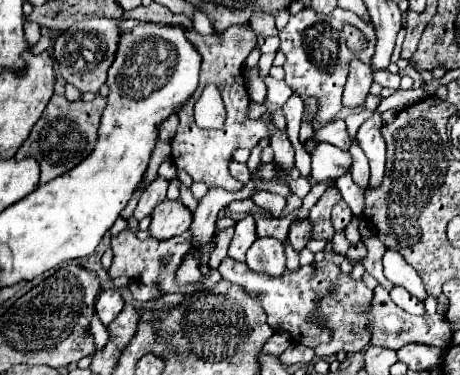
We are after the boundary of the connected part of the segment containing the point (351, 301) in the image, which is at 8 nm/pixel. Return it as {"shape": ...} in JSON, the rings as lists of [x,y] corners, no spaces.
{"shape":[[[226,258],[218,270],[224,280],[240,284],[250,296],[260,298],[274,332],[290,332],[296,342],[312,348],[316,356],[332,356],[340,350],[364,352],[370,346],[370,326],[366,326],[366,318],[362,318],[362,314],[368,314],[374,290],[370,290],[362,280],[354,280],[350,274],[344,274],[334,262],[322,260],[312,262],[310,266],[300,266],[298,270],[286,268],[278,278],[258,274],[244,262],[234,262],[230,258]]]}

